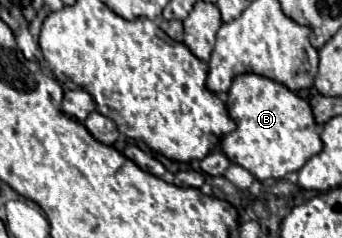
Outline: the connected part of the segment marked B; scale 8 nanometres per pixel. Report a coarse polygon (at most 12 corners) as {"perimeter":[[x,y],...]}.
{"perimeter":[[255,73],[233,79],[219,147],[255,179],[323,147],[311,107]]}

